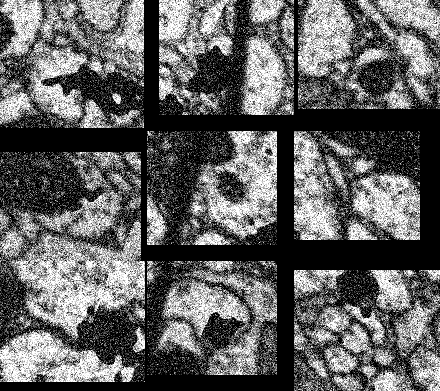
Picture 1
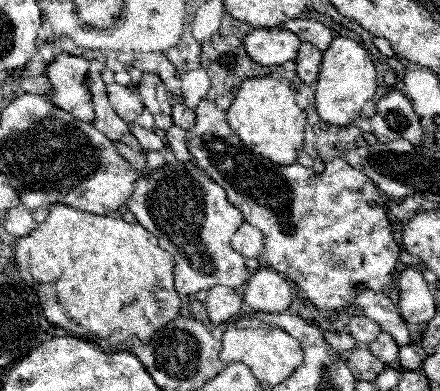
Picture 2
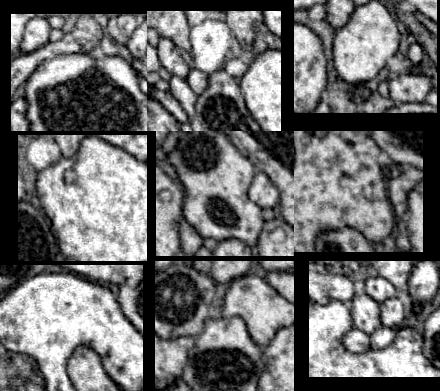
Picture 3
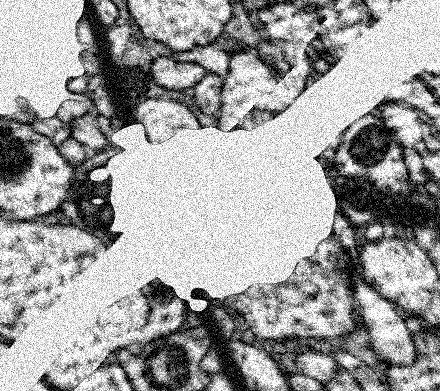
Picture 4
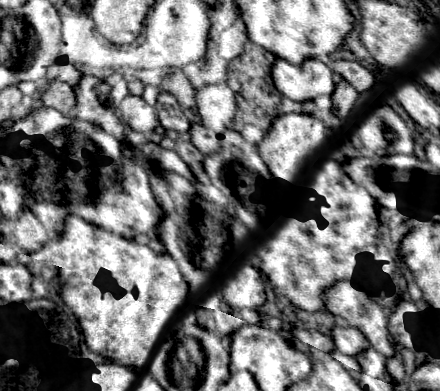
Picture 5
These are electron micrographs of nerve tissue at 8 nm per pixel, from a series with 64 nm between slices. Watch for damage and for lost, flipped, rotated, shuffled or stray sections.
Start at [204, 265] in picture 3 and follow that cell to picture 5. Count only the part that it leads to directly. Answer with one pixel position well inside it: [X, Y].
[205, 318]

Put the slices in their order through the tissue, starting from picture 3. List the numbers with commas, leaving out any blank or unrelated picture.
3, 5, 2, 1, 4

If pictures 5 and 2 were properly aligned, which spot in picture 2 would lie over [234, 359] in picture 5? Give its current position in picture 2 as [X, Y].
[225, 351]

